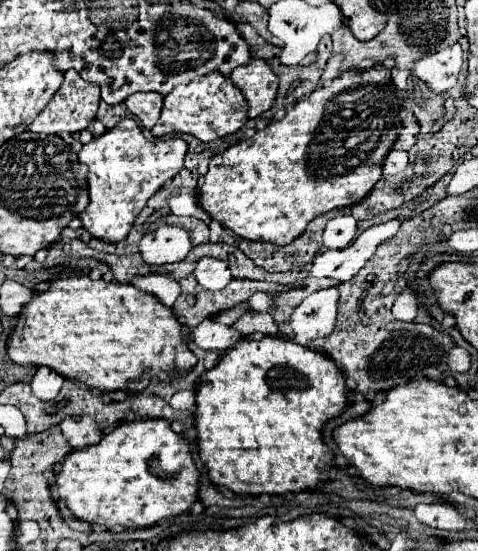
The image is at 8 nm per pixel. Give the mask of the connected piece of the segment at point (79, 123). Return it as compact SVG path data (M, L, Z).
M68 70L64 74L64 82L60 90L52 96L52 100L46 104L46 108L36 116L36 120L28 126L30 132L44 132L44 134L62 134L62 132L80 132L88 128L88 124L96 118L96 110L100 104L100 90L94 84L88 84L80 78L76 70Z

